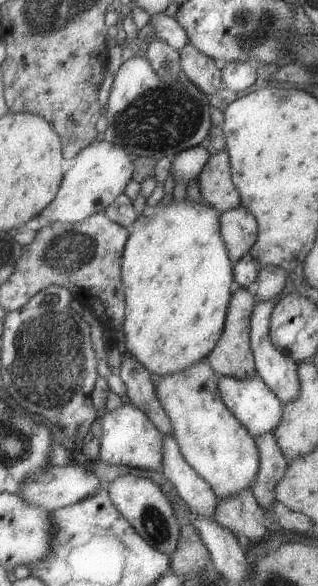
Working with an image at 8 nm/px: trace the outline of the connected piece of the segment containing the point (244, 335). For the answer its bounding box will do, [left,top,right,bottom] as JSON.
[205,287,255,380]

